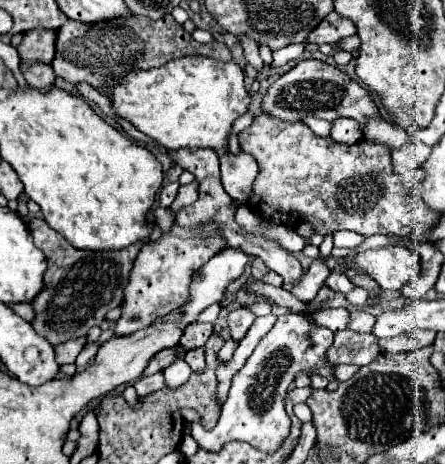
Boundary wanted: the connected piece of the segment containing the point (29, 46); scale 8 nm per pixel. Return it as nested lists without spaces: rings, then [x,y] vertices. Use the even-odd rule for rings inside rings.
[[[28,30],[22,36],[22,42],[18,46],[18,54],[24,60],[42,60],[52,62],[54,60],[54,42],[56,42],[56,30]]]

